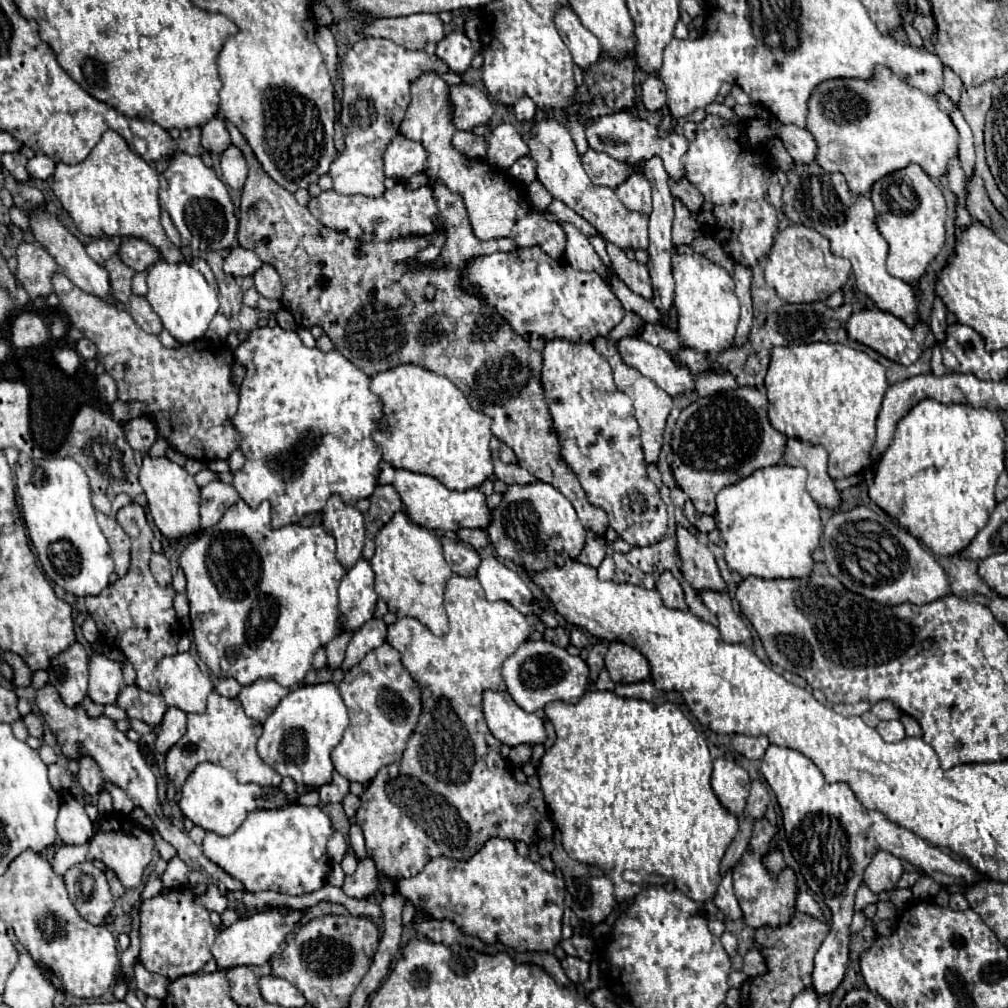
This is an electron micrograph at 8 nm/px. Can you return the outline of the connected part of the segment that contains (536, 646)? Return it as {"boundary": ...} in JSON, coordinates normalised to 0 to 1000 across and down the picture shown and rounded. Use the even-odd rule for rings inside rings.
{"boundary":[[[541,634],[521,636],[507,652],[503,652],[503,656],[499,658],[499,674],[509,695],[517,703],[523,703],[523,707],[529,707],[547,695],[559,695],[568,699],[580,689],[586,680],[582,658],[576,652],[568,652],[559,642]]]}

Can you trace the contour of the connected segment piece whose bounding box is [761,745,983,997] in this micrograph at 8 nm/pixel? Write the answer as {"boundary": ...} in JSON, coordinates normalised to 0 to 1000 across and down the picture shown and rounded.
{"boundary":[[[763,739],[755,755],[755,767],[775,797],[779,828],[801,878],[807,884],[816,886],[816,892],[826,906],[824,924],[809,947],[807,981],[813,989],[826,985],[836,973],[842,955],[842,916],[846,910],[848,884],[856,876],[858,860],[872,842],[906,856],[936,880],[963,880],[975,872],[975,868],[955,852],[945,852],[906,824],[880,814],[874,807],[860,805],[840,777],[818,777],[811,759],[793,745]]]}

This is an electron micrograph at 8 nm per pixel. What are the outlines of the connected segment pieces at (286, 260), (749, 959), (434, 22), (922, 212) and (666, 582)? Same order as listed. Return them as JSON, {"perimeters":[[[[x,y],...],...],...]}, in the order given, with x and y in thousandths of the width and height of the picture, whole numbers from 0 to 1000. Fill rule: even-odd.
{"perimeters":[[[[223,120],[223,124],[229,134],[229,142],[241,150],[247,164],[247,176],[243,180],[241,193],[239,193],[239,217],[237,217],[237,231],[235,231],[237,243],[253,249],[261,261],[267,261],[275,267],[281,279],[279,301],[283,307],[289,309],[293,318],[299,324],[311,324],[311,322],[320,324],[324,334],[330,338],[332,346],[338,348],[352,364],[356,364],[366,374],[400,360],[412,360],[434,372],[441,372],[447,380],[451,380],[461,390],[461,394],[465,396],[465,402],[471,408],[477,408],[489,416],[487,430],[509,445],[513,453],[513,461],[523,465],[531,475],[553,483],[570,501],[570,507],[578,523],[588,527],[592,533],[598,533],[602,527],[602,511],[598,509],[598,505],[590,505],[588,501],[584,501],[572,473],[566,469],[566,465],[563,465],[561,457],[557,455],[555,438],[551,430],[547,430],[547,414],[545,414],[545,406],[539,396],[539,384],[537,384],[537,364],[539,364],[537,350],[527,346],[519,334],[509,330],[503,318],[491,307],[487,307],[479,297],[475,297],[469,291],[463,291],[455,283],[457,269],[461,267],[467,255],[483,253],[491,249],[507,249],[513,245],[511,239],[509,237],[479,239],[471,235],[457,193],[447,191],[438,180],[432,180],[430,188],[432,188],[434,203],[438,209],[438,221],[443,227],[443,243],[439,245],[438,255],[426,267],[418,267],[418,269],[404,263],[404,257],[410,257],[412,251],[420,247],[420,243],[424,243],[426,237],[422,235],[406,235],[406,237],[396,237],[386,241],[362,241],[358,245],[360,255],[356,255],[352,251],[356,245],[354,239],[318,223],[307,211],[305,205],[297,203],[285,188],[275,184],[261,170],[259,162],[255,160],[251,148],[243,140],[243,136],[237,132],[237,128],[229,120]],[[426,281],[434,287],[428,299],[422,295],[422,285]]],[[[743,941],[737,947],[737,965],[741,969],[751,969],[751,967],[755,967],[759,963],[761,963],[761,957],[759,957],[757,947],[751,941]]],[[[414,13],[388,19],[366,19],[358,31],[360,37],[388,39],[402,49],[416,49],[426,55],[432,53],[432,45],[441,37],[439,21],[434,13]]],[[[904,162],[868,180],[864,199],[868,205],[868,225],[882,243],[880,269],[896,279],[914,277],[922,261],[932,253],[932,245],[938,241],[939,205],[934,188],[912,164]]],[[[658,566],[654,570],[654,574],[652,574],[652,586],[654,586],[656,596],[658,596],[660,602],[676,604],[676,606],[682,604],[680,592],[678,592],[678,584],[676,584],[674,576],[668,572],[666,566]]]]}

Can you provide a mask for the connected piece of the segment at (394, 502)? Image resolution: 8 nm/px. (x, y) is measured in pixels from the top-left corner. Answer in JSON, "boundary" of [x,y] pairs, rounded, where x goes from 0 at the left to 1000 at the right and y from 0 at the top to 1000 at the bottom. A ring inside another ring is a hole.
{"boundary":[[[388,481],[374,483],[370,491],[366,493],[368,503],[362,511],[362,521],[364,521],[364,535],[362,535],[362,545],[360,545],[360,555],[368,555],[372,547],[372,539],[368,535],[374,531],[374,527],[400,503],[394,487]]]}

